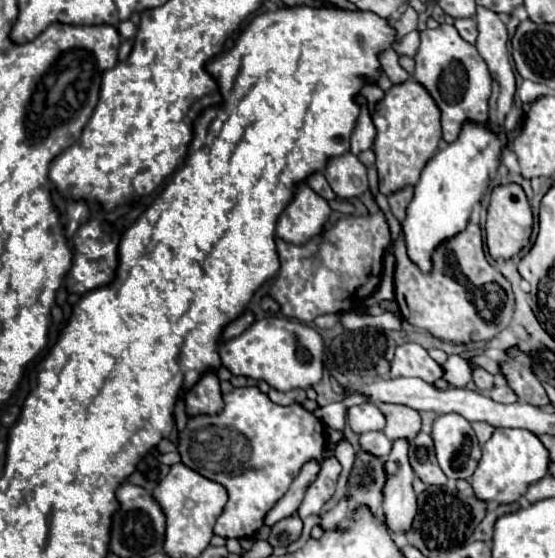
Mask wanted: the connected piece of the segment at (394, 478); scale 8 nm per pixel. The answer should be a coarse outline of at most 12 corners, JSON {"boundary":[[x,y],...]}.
{"boundary":[[405,438],[383,462],[383,516],[405,534],[417,514]]}

